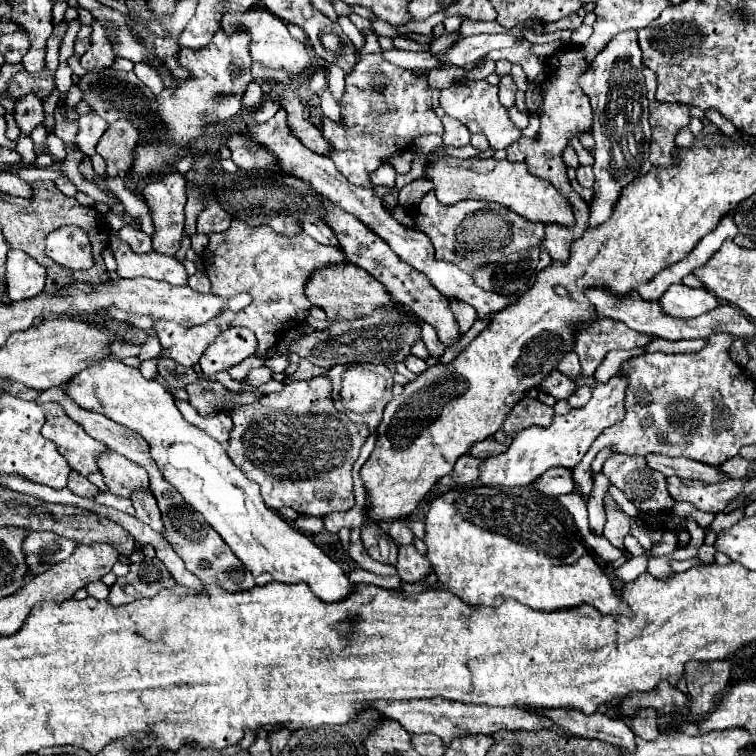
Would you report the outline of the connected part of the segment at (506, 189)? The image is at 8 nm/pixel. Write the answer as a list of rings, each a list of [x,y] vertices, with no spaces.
[[[439,156],[435,158],[427,170],[425,178],[433,182],[435,196],[441,204],[457,204],[459,200],[481,200],[481,202],[497,202],[515,214],[531,220],[531,222],[543,222],[543,224],[561,224],[571,228],[575,224],[573,208],[567,196],[563,196],[551,182],[545,178],[539,178],[523,166],[523,162],[511,162],[511,160],[495,160],[495,158],[449,158]]]

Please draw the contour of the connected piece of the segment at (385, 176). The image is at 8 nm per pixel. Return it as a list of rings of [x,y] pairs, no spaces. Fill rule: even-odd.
[[[382,164],[375,174],[371,174],[371,182],[375,182],[375,188],[383,186],[387,190],[393,190],[395,188],[395,176],[397,176],[397,172],[391,170],[389,164]]]

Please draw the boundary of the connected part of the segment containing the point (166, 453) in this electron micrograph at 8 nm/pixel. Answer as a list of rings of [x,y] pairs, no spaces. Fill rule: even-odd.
[[[105,358],[79,372],[65,390],[81,408],[99,412],[141,434],[151,444],[151,456],[159,464],[165,480],[183,494],[191,508],[203,514],[253,576],[269,572],[275,582],[305,582],[311,592],[327,604],[341,602],[353,592],[343,568],[267,508],[259,486],[247,480],[215,438],[183,418],[173,396],[159,382],[145,380],[137,368],[129,368],[115,358]]]

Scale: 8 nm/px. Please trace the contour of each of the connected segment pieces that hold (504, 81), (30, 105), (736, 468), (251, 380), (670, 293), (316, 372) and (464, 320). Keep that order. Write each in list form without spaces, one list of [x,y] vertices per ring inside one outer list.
[[[511,76],[501,78],[501,84],[499,84],[499,102],[505,108],[511,108],[515,104],[515,92],[517,92],[517,86],[515,86],[513,78]]]
[[[19,98],[19,102],[15,102],[15,122],[23,134],[29,136],[31,130],[43,120],[45,114],[39,98]]]
[[[735,456],[735,458],[729,458],[727,462],[723,462],[721,466],[719,466],[719,470],[723,470],[729,478],[733,476],[733,478],[745,478],[747,474],[747,470],[749,470],[749,466],[751,466],[753,462],[749,462],[749,460],[745,460],[745,458],[741,458],[741,456]]]
[[[265,366],[255,368],[255,370],[251,370],[251,374],[249,374],[245,380],[247,380],[247,384],[251,384],[251,386],[261,386],[261,384],[265,384],[265,382],[271,380],[271,370],[265,368]]]
[[[683,284],[671,286],[659,300],[663,310],[673,318],[693,318],[721,306],[719,298],[705,288],[689,288]]]
[[[301,359],[298,370],[290,376],[292,380],[309,380],[311,378],[325,375],[328,369],[315,366],[308,360]]]
[[[451,300],[451,310],[453,310],[453,314],[455,314],[457,322],[459,322],[461,332],[467,332],[467,330],[473,326],[475,318],[477,318],[475,308],[473,308],[473,306],[467,306],[467,304],[463,304],[463,302]]]

